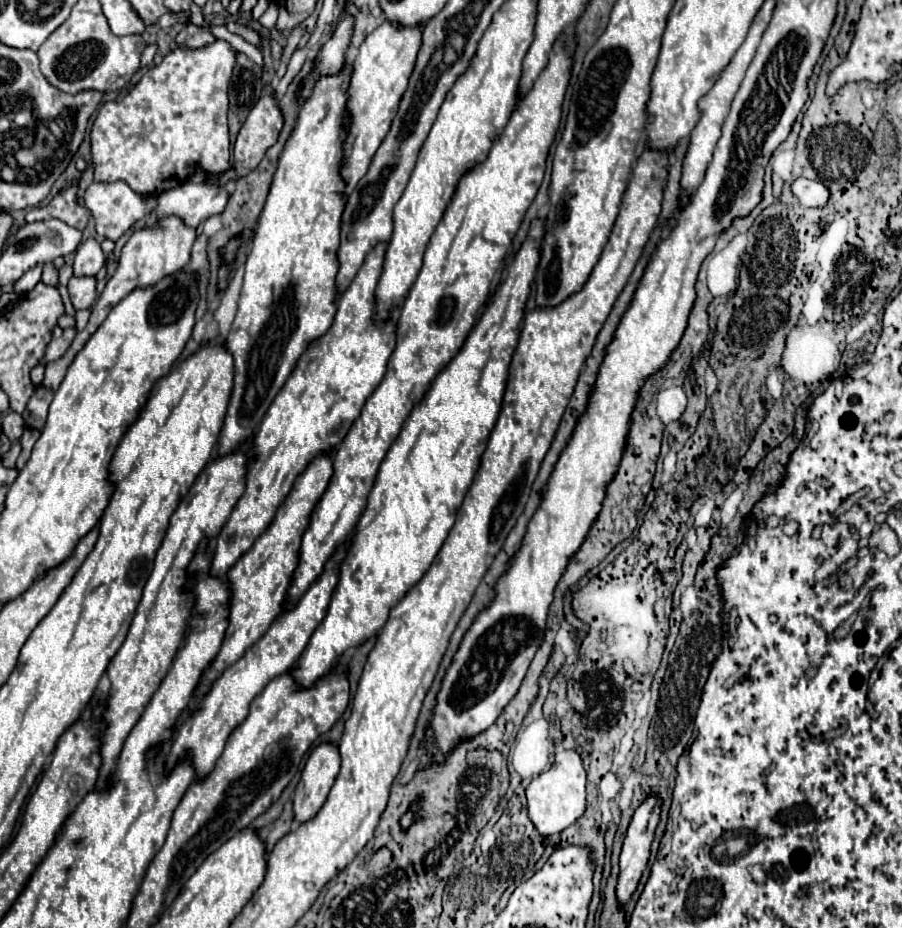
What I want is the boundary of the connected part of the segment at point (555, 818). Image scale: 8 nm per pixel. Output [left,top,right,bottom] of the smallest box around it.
[525,749,587,837]

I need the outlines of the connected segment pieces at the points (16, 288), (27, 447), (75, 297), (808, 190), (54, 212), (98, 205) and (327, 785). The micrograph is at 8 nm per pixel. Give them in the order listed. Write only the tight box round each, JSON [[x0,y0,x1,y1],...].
[[13,265,41,293],[17,429,39,469],[69,277,97,311],[791,177,829,207],[25,181,89,231],[85,181,155,241],[293,743,341,823]]

